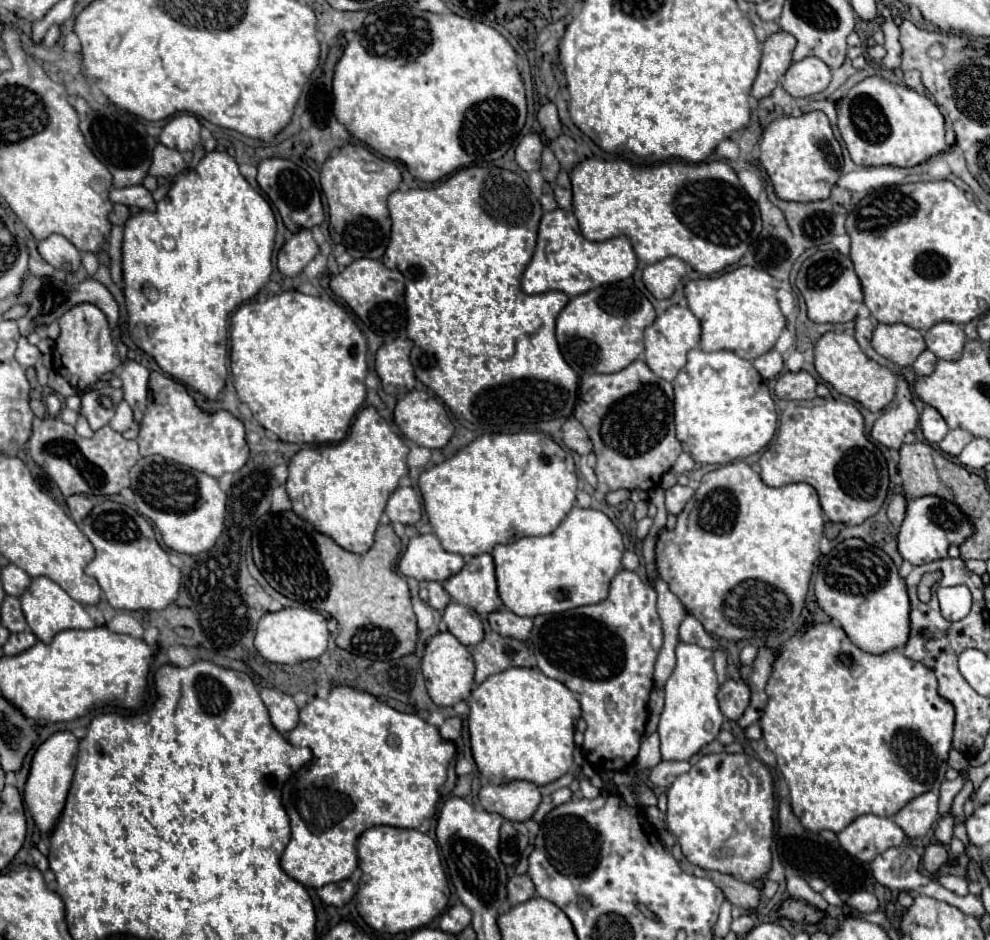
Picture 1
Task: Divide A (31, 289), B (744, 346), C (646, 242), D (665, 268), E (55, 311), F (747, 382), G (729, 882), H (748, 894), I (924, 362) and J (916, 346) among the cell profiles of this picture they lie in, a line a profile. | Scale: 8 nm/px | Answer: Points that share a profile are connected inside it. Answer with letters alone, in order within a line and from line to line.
A E
B
C
D
F
G H
I
J

